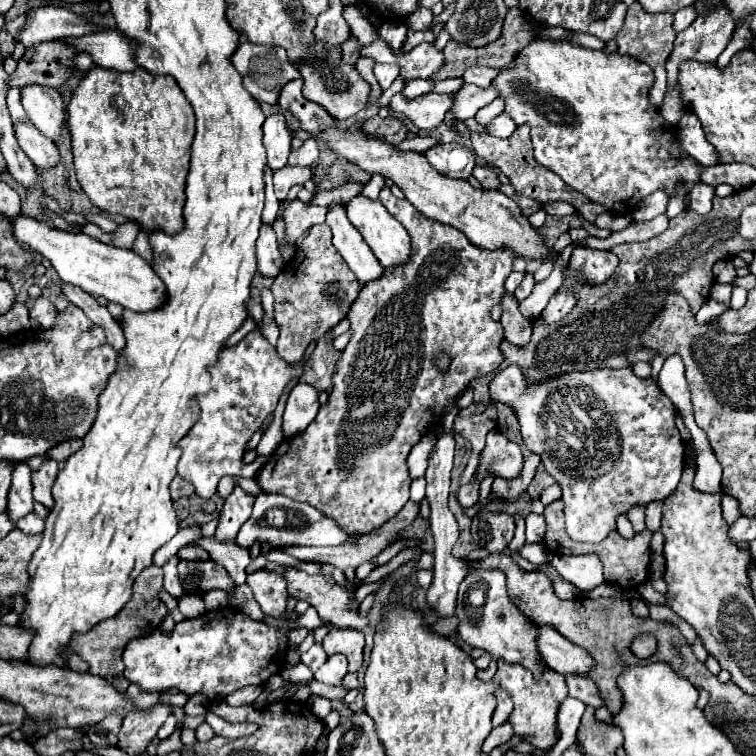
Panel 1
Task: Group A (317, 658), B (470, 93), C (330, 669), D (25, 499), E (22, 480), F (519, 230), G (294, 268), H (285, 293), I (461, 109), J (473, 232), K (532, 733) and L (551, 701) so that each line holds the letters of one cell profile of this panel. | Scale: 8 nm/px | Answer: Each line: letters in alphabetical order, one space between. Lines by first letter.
A
B I
C
D E
F J
G H
K L

